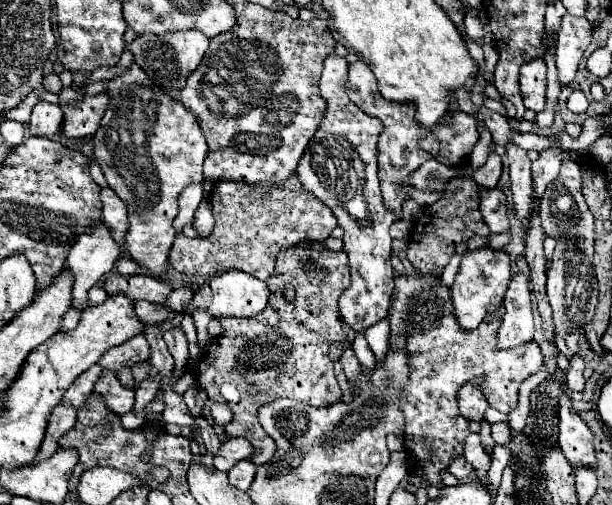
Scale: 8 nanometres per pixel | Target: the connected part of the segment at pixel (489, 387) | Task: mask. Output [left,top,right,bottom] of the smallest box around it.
[389,272,543,488]

